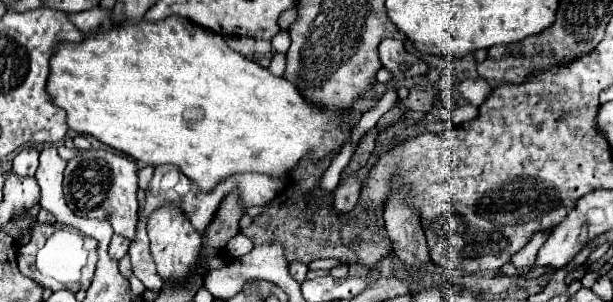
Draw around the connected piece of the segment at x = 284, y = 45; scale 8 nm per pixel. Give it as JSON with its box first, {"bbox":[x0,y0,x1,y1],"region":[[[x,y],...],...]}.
{"bbox":[272,31,290,53],"region":[[[278,31],[278,33],[272,37],[272,49],[286,53],[288,47],[290,47],[290,35],[288,35],[288,31]]]}

